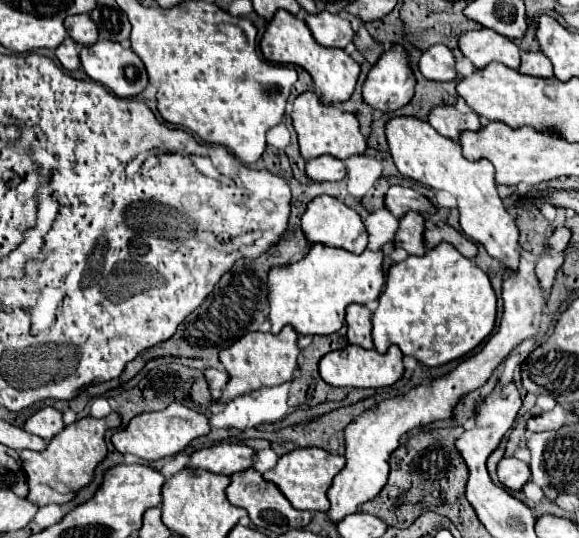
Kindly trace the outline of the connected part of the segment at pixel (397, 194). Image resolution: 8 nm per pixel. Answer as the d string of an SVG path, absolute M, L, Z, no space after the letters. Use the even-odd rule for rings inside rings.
M394 185L388 189L384 205L394 217L404 217L408 211L418 211L418 213L436 211L434 205L426 197L418 195L414 189L400 187L400 185Z

